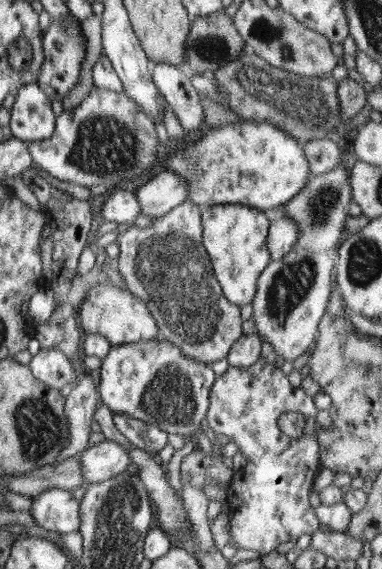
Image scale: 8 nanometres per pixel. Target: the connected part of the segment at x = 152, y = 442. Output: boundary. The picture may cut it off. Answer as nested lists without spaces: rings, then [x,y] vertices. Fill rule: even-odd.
[[[121,413],[115,414],[113,420],[119,432],[128,438],[131,444],[150,454],[156,454],[168,443],[168,432],[153,423]]]

